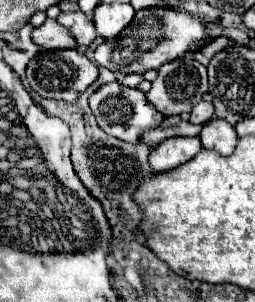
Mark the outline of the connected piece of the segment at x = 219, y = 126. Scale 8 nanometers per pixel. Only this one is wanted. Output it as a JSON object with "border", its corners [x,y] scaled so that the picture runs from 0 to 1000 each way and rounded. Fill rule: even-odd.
{"border":[[[824,397],[800,417],[800,437],[784,437],[784,470],[816,497],[839,497],[871,517],[902,517],[925,490],[933,450],[886,397]]]}

